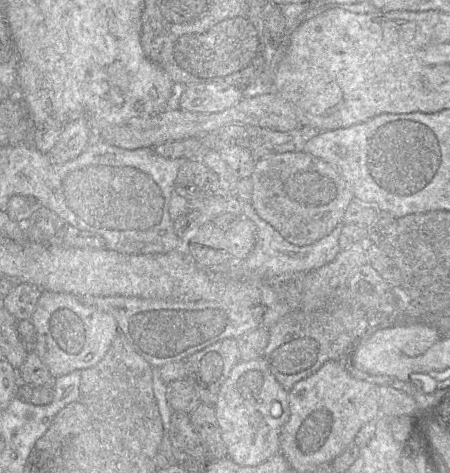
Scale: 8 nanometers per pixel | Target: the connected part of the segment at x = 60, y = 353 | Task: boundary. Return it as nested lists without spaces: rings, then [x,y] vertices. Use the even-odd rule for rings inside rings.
[[[42,292],[30,321],[37,336],[34,351],[54,378],[98,364],[120,333],[113,316],[67,293]]]

